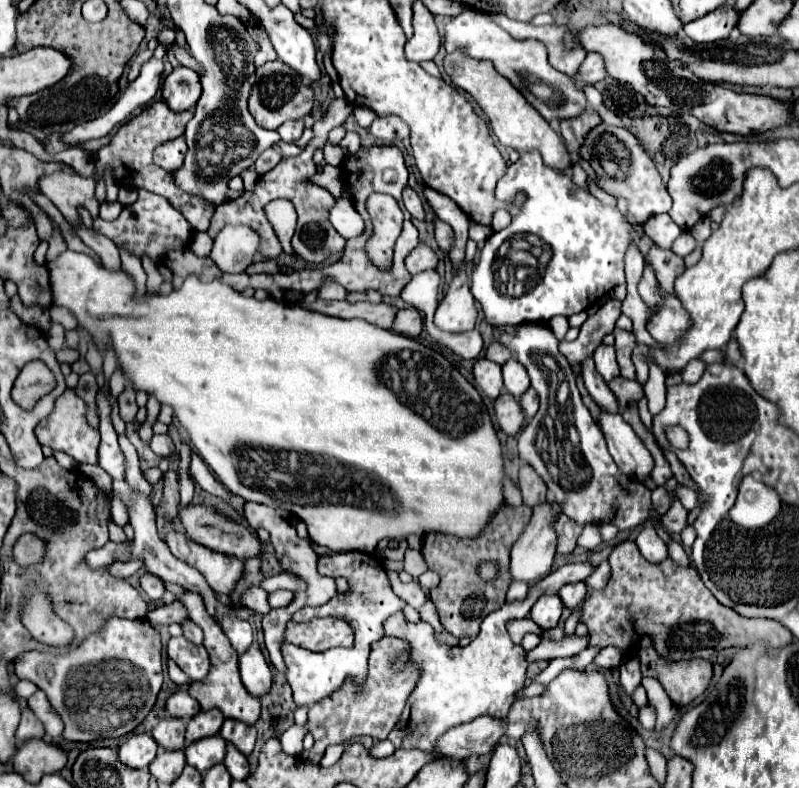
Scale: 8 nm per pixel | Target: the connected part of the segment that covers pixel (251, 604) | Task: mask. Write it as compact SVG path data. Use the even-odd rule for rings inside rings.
M251 587L251 589L245 589L241 595L239 595L239 603L257 611L257 613L269 613L269 605L267 605L267 593L259 587Z

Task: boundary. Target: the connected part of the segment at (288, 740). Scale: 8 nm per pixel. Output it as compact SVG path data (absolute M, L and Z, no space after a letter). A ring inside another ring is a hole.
M291 725L279 739L281 745L285 747L285 753L291 753L291 756L298 756L303 751L303 737L309 733L307 725Z

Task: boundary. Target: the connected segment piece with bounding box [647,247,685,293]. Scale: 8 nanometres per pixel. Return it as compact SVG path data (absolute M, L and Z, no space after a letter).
M651 247L647 251L647 265L653 267L659 283L663 285L663 289L669 289L669 293L673 293L673 281L677 279L677 275L685 271L683 259L679 255L675 255L673 251L657 249L657 247Z

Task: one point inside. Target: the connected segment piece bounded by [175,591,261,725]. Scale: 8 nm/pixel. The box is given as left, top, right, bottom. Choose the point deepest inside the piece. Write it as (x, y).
(222, 688)

